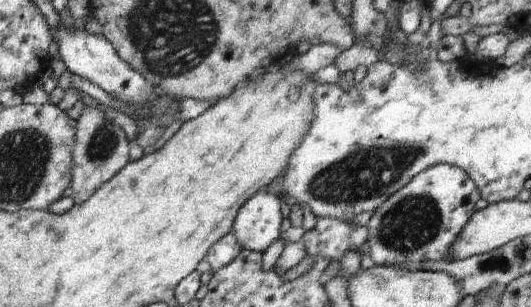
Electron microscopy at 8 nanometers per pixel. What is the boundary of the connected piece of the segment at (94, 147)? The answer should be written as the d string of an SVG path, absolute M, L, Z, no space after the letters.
M85 106L76 120L75 144L72 151L72 179L70 182L75 205L91 198L102 184L109 182L130 160L130 141L115 123L108 121L99 109Z

